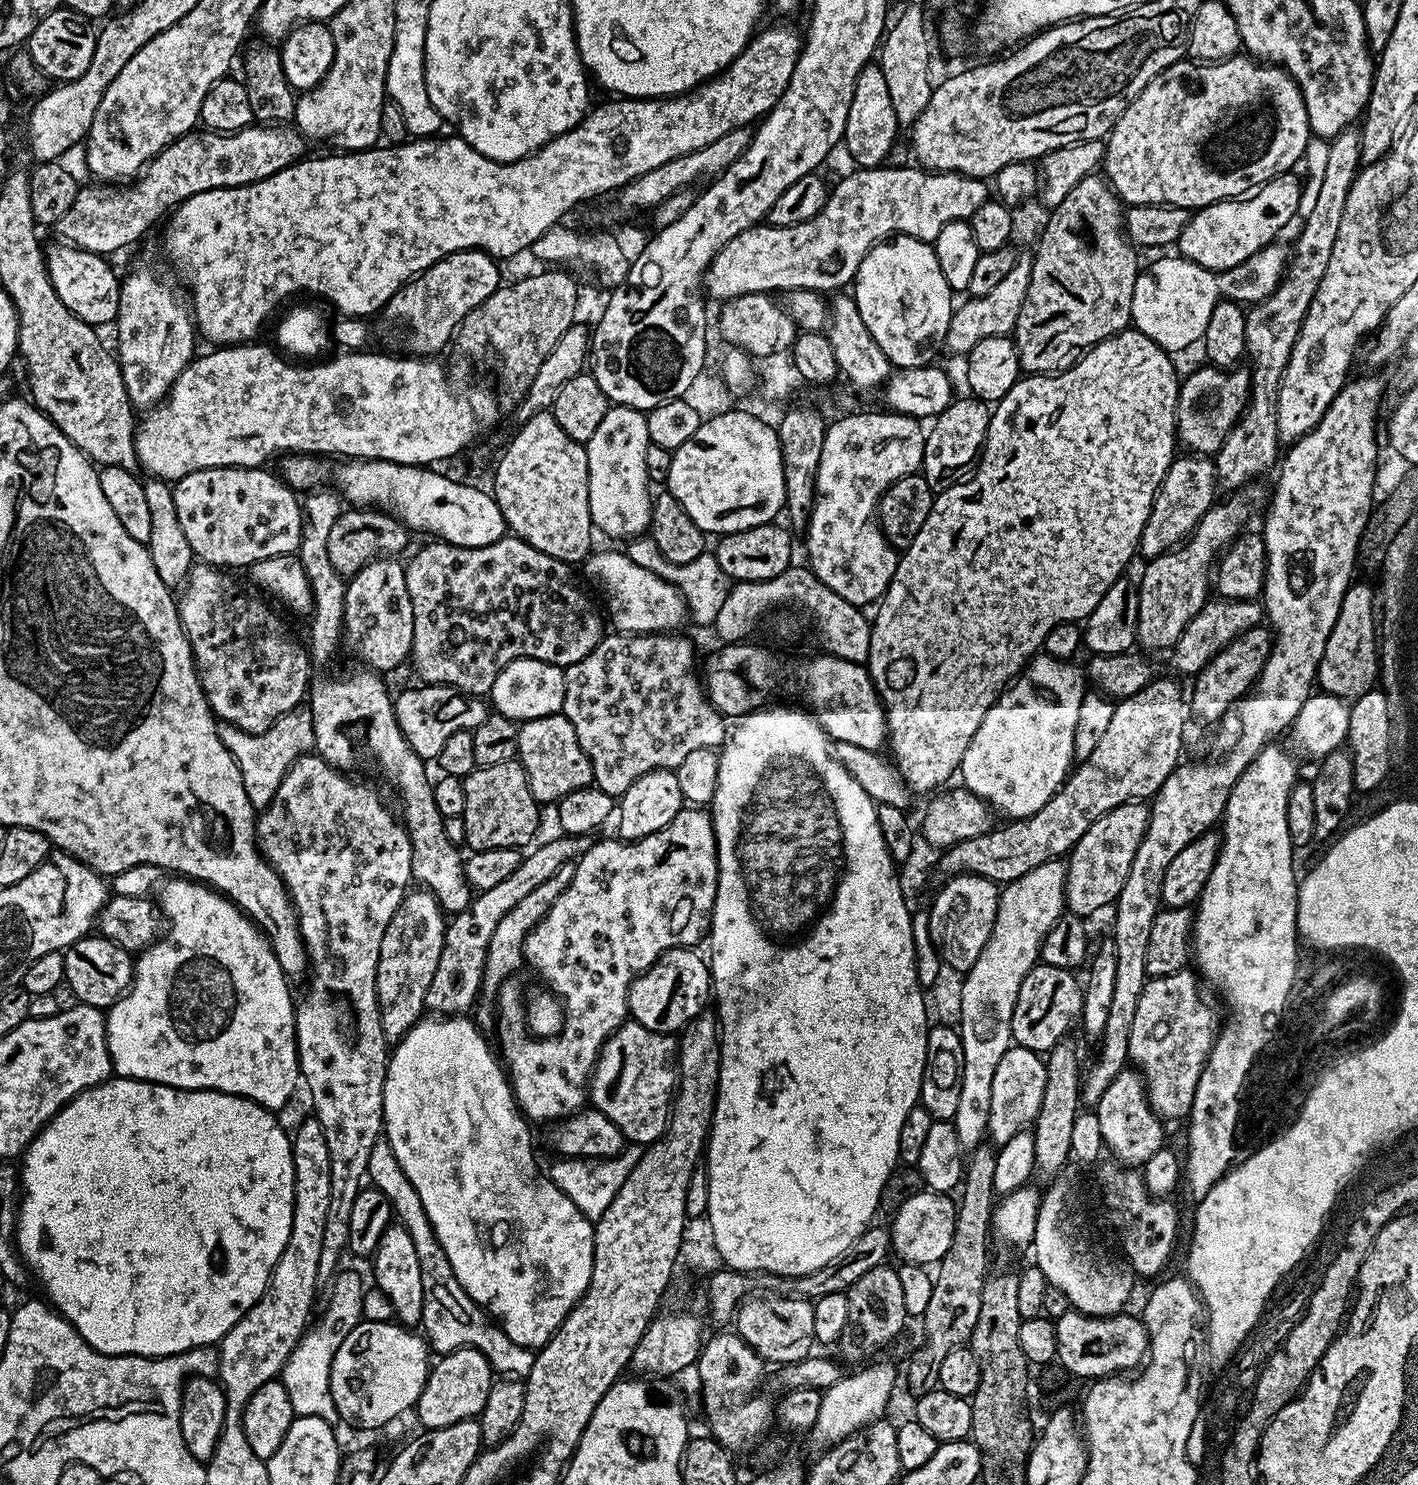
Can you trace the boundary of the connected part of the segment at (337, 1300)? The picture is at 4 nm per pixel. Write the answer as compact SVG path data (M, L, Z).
M337 1271L330 1284L332 1297L329 1298L324 1313L315 1317L304 1337L297 1342L296 1349L288 1355L288 1360L278 1377L290 1394L290 1406L296 1416L322 1418L333 1426L339 1425L341 1419L334 1406L334 1398L330 1394L330 1370L334 1354L338 1354L338 1346L346 1342L346 1334L350 1334L350 1330L354 1330L354 1326L361 1322L364 1315L362 1298L366 1287L366 1281L358 1273L344 1271Z

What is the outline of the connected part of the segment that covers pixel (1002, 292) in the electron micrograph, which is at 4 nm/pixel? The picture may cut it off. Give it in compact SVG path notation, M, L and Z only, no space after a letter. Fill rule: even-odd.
M1020 254L1016 257L1014 270L1002 278L1001 284L994 286L990 294L982 294L965 299L965 304L957 303L952 309L952 317L948 323L948 331L942 337L942 343L952 352L967 354L982 338L1008 336L1015 333L1018 310L1022 310L1022 302L1026 298L1026 290L1030 286L1030 270L1032 256Z

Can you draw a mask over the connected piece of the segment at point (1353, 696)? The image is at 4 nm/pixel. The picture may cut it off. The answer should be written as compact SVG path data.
M1353 583L1342 598L1338 622L1330 630L1322 662L1318 666L1318 688L1321 693L1339 696L1351 702L1373 691L1378 680L1378 635L1373 615L1373 585Z

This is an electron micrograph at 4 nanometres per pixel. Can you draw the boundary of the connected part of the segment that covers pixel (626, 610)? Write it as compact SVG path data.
M593 551L588 559L583 561L583 568L589 582L604 595L603 611L610 624L612 619L612 624L616 627L613 629L617 633L668 634L679 629L676 627L686 620L684 600L679 590L658 574L651 573L650 570L632 562L623 551Z

